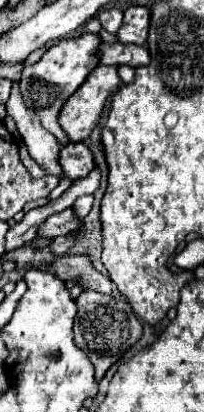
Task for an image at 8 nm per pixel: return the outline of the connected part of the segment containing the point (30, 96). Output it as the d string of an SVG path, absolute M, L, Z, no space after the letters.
M80 35L76 39L64 39L58 45L52 45L38 63L24 67L22 71L22 79L20 79L20 93L24 97L24 103L28 103L28 107L32 107L36 111L36 115L40 117L40 123L52 133L56 135L60 145L66 145L68 139L64 135L64 131L58 127L58 113L60 107L64 105L64 101L84 83L84 79L88 77L88 73L98 65L98 45L100 45L100 37L98 35Z

